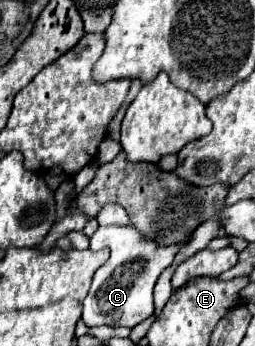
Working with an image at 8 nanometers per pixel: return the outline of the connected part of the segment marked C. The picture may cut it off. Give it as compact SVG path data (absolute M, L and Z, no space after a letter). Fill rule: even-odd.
M132 225L128 227L98 227L90 237L90 249L110 249L110 259L96 271L88 297L84 299L82 321L88 327L134 327L154 313L152 289L166 267L172 265L180 245L160 247L154 241L144 241Z

